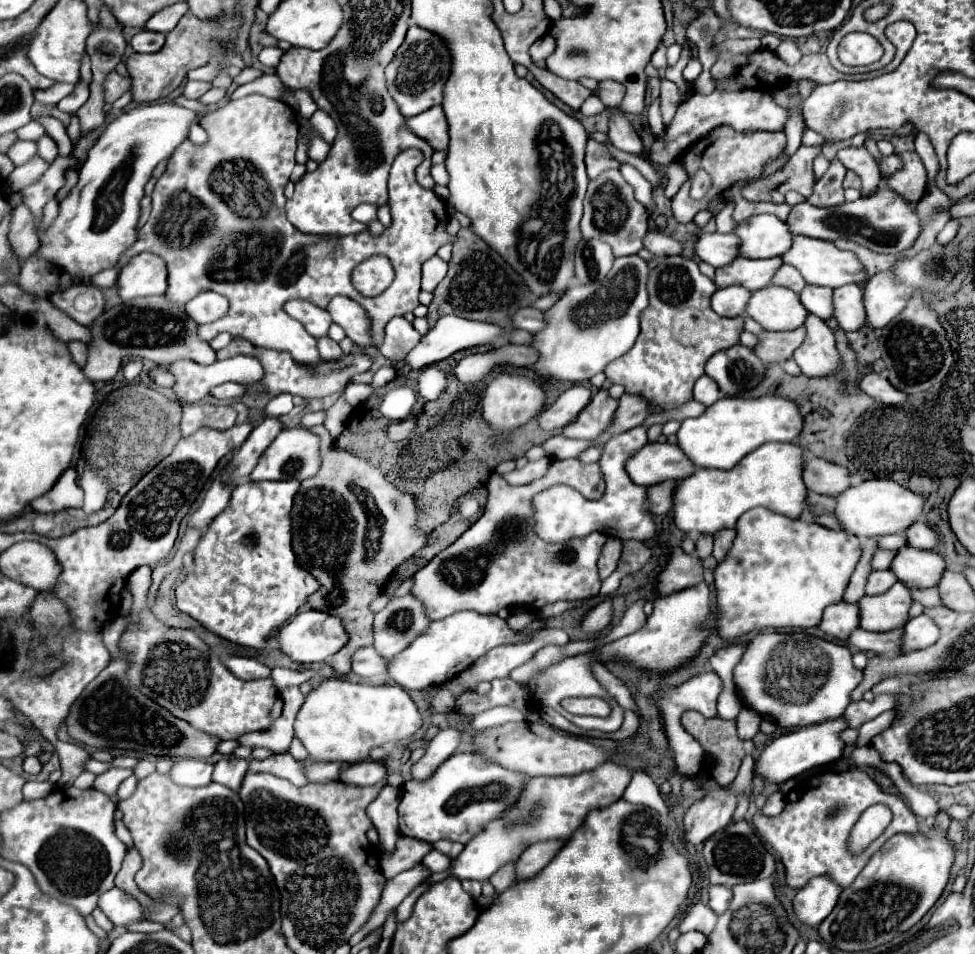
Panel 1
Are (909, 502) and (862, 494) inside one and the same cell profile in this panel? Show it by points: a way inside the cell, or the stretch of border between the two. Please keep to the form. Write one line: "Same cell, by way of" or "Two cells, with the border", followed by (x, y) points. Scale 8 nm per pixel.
Same cell, by way of (886, 502)

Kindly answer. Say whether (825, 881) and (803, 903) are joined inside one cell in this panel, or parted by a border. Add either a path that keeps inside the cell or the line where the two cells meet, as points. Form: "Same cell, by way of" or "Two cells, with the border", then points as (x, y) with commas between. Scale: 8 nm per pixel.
Same cell, by way of (814, 894)

